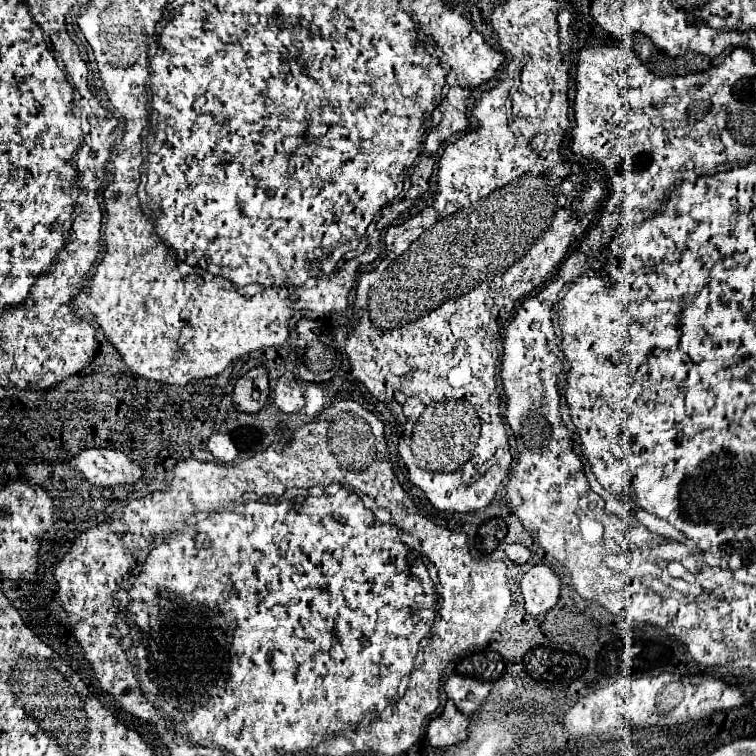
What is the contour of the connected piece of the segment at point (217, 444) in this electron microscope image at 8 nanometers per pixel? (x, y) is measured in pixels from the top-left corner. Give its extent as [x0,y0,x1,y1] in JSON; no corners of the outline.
[207,435,239,463]

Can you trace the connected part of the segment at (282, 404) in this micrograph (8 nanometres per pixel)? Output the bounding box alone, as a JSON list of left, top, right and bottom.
[273,373,305,413]

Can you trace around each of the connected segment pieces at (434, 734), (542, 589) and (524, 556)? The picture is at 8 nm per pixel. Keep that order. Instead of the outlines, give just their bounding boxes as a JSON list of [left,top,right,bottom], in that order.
[[427,701,469,747],[519,565,561,617],[505,543,531,565]]

